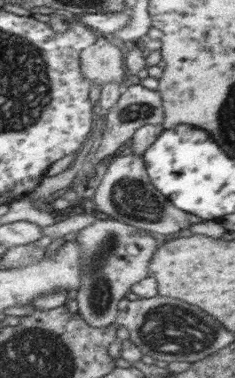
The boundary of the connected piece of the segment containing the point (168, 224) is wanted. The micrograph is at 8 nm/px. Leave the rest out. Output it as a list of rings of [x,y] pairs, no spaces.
[[[138,154],[116,155],[108,166],[108,175],[99,182],[95,193],[95,202],[102,217],[112,218],[138,231],[156,232],[162,235],[176,233],[192,223],[203,221],[182,209],[176,209],[167,197],[154,188],[146,171],[143,158]]]

